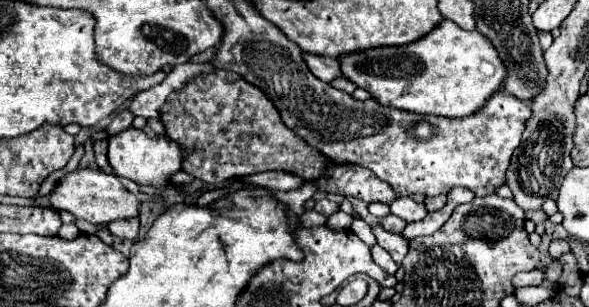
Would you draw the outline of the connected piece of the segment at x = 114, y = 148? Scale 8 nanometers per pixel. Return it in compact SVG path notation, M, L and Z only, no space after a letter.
M130 127L122 133L108 137L108 163L120 177L132 179L142 185L166 187L170 183L170 177L182 167L182 151L174 141L168 141L168 137L164 135L150 139L144 131Z

